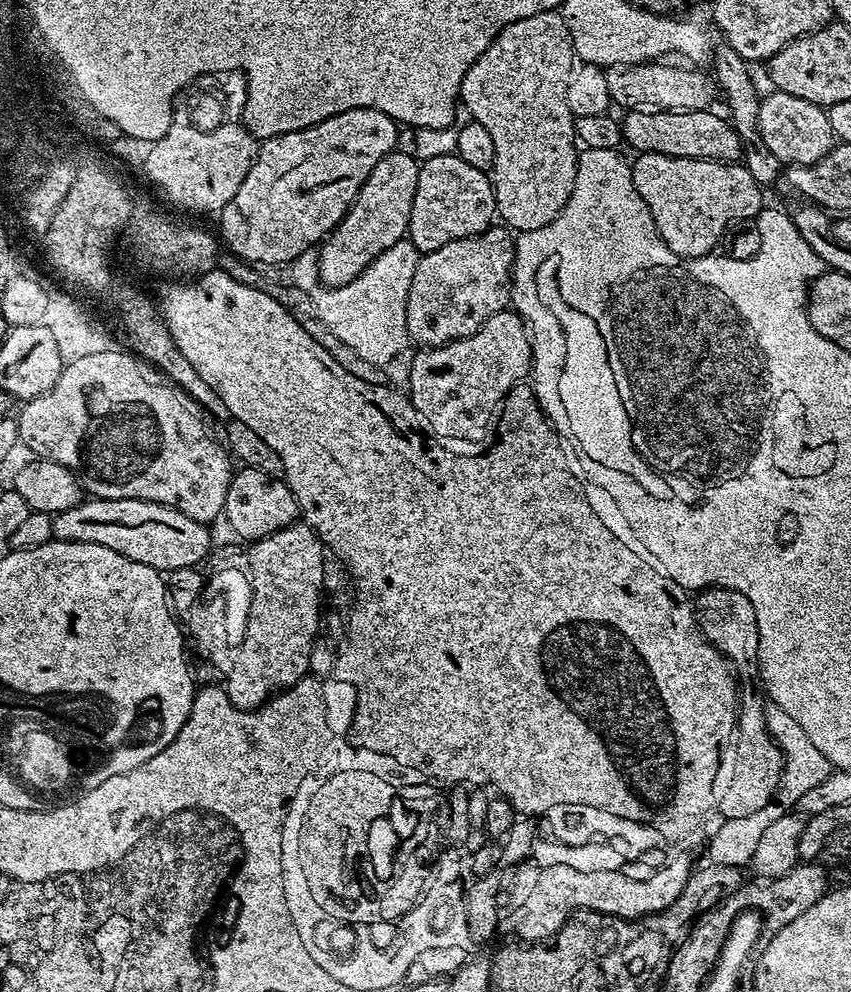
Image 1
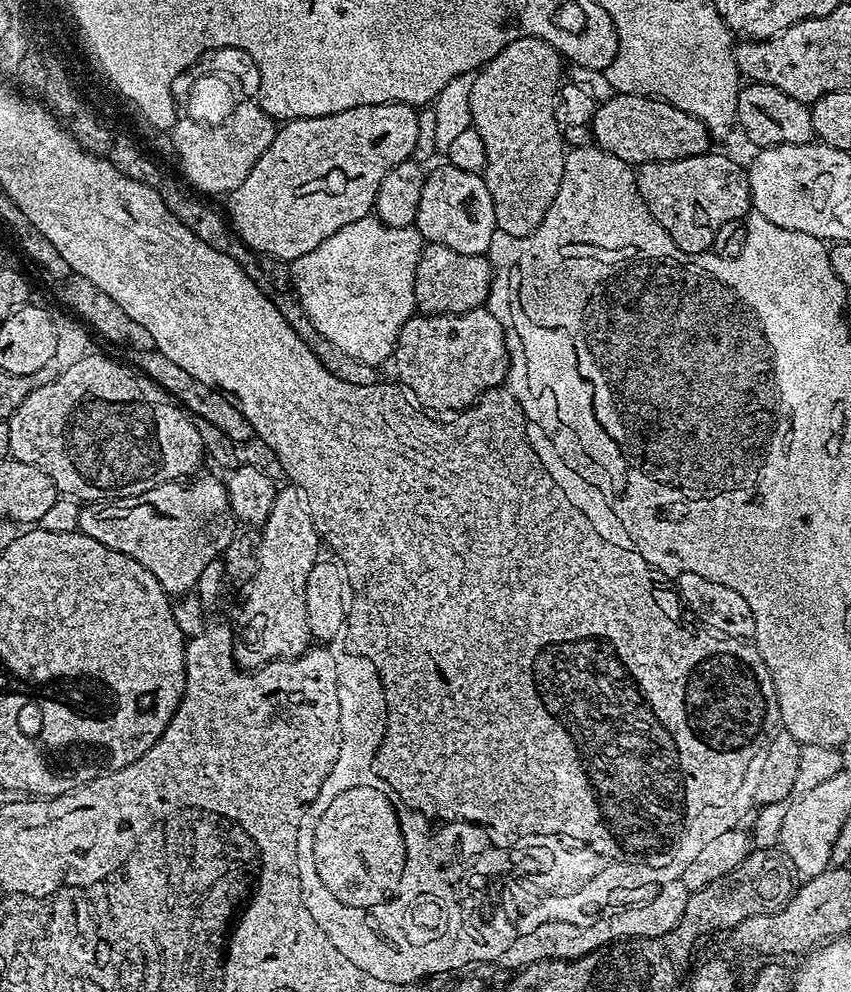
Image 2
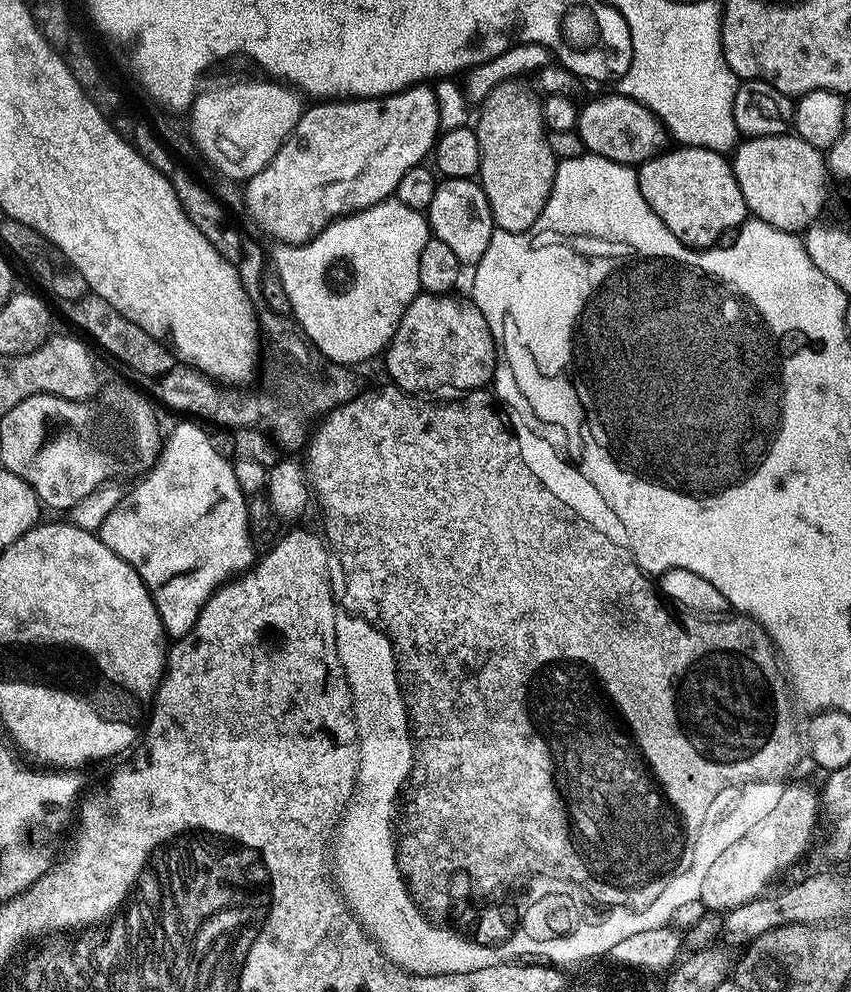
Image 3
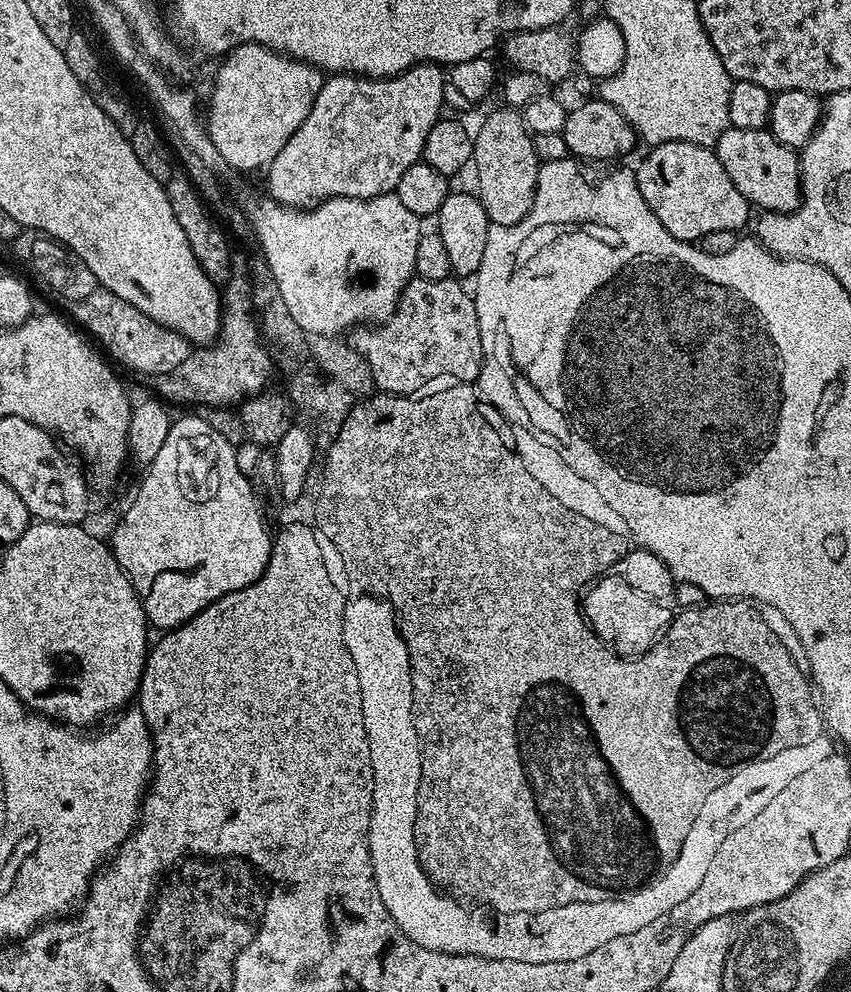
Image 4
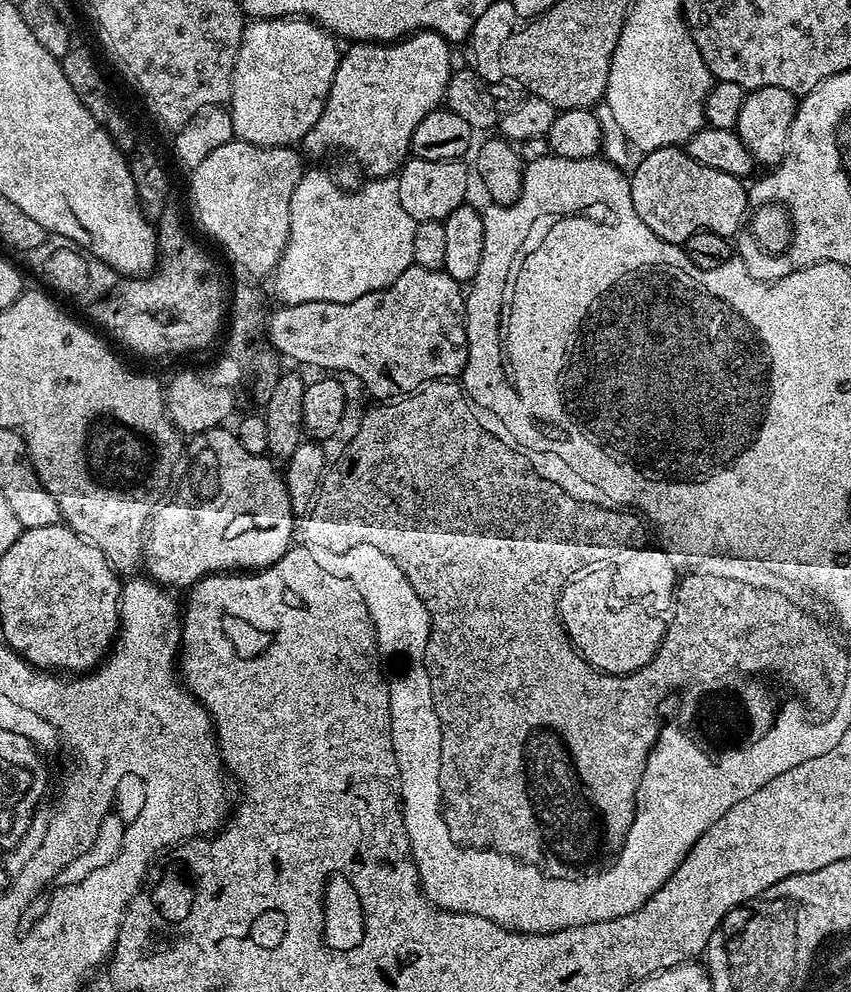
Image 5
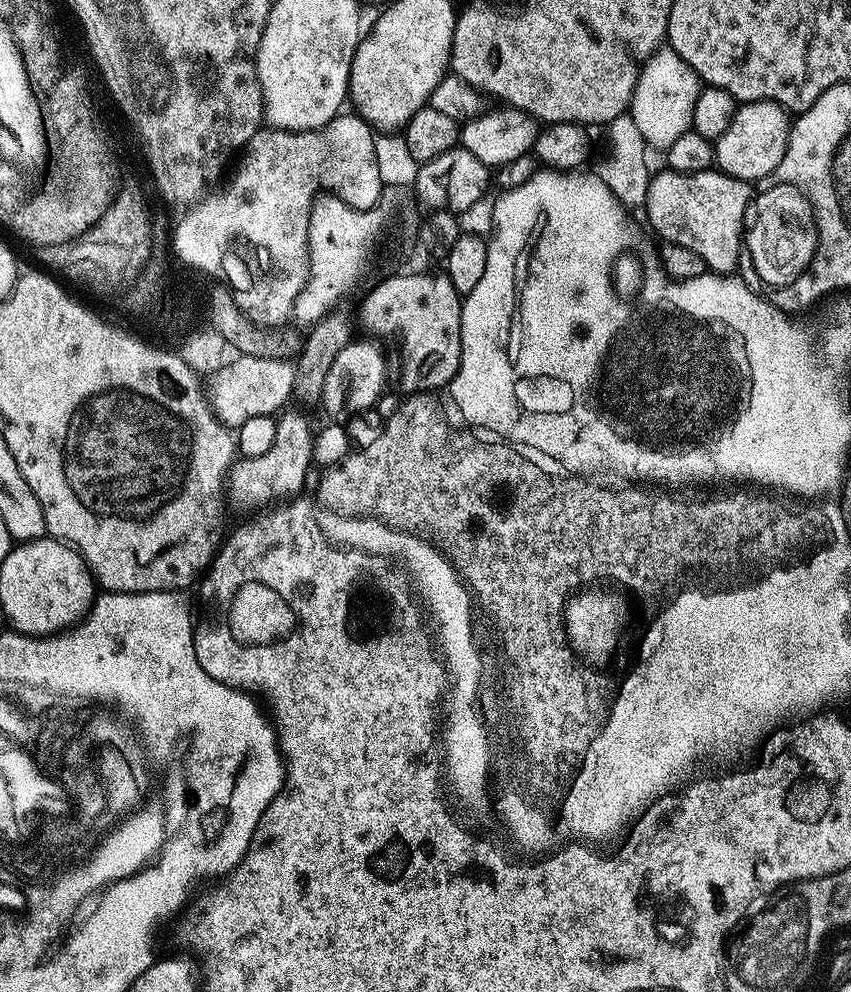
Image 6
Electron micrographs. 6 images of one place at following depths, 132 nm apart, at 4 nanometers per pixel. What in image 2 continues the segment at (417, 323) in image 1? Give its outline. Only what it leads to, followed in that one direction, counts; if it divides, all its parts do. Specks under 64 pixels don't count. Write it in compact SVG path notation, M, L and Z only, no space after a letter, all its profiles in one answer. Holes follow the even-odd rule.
M425 243L424 253L418 262L418 274L414 278L416 307L430 316L456 316L487 305L488 292L492 288L492 263L487 255L458 254L446 246Z

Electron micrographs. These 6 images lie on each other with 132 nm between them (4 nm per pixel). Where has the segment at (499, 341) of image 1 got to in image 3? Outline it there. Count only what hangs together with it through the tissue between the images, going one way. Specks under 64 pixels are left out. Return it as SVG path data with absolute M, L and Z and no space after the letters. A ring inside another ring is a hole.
M421 294L410 302L402 322L388 343L384 364L388 367L388 376L393 385L409 394L423 394L428 387L436 384L474 385L496 374L498 367L498 345L492 339L492 331L486 318L471 302L463 304L455 300L452 294Z

